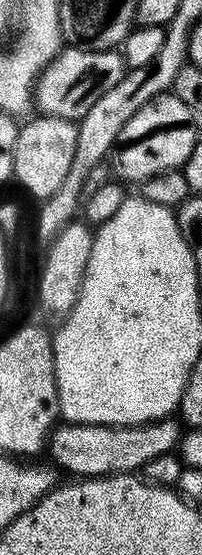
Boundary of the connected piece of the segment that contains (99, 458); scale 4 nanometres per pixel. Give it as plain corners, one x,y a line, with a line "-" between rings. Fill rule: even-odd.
172,416
159,418
157,422
144,422
141,426
95,426
71,420
63,424
53,429
46,443
46,454
61,471
69,470
80,480
106,478
113,474
135,475
143,471
150,460
173,453
182,437
181,423

